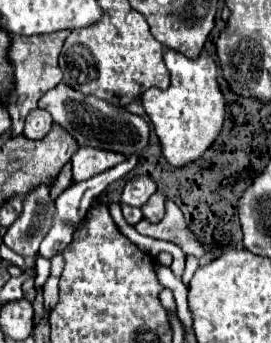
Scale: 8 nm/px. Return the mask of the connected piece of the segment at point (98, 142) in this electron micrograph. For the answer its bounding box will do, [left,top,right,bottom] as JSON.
[40,84,150,156]

